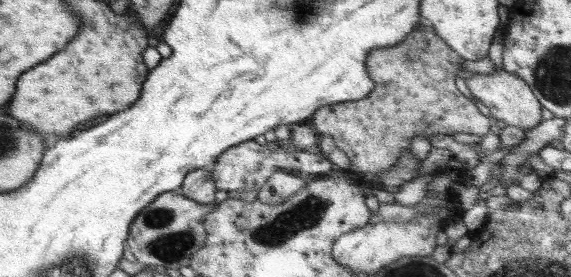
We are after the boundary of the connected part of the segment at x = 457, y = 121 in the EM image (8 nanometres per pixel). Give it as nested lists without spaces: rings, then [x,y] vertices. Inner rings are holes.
[[[423,23],[399,45],[371,51],[365,66],[374,86],[363,99],[324,105],[307,121],[320,137],[331,134],[335,147],[349,158],[351,169],[372,173],[371,178],[375,178],[375,173],[389,171],[399,156],[409,151],[414,137],[489,133],[490,118],[481,114],[469,95],[455,86],[455,79],[465,74],[461,62],[463,57],[451,50],[431,26]]]

